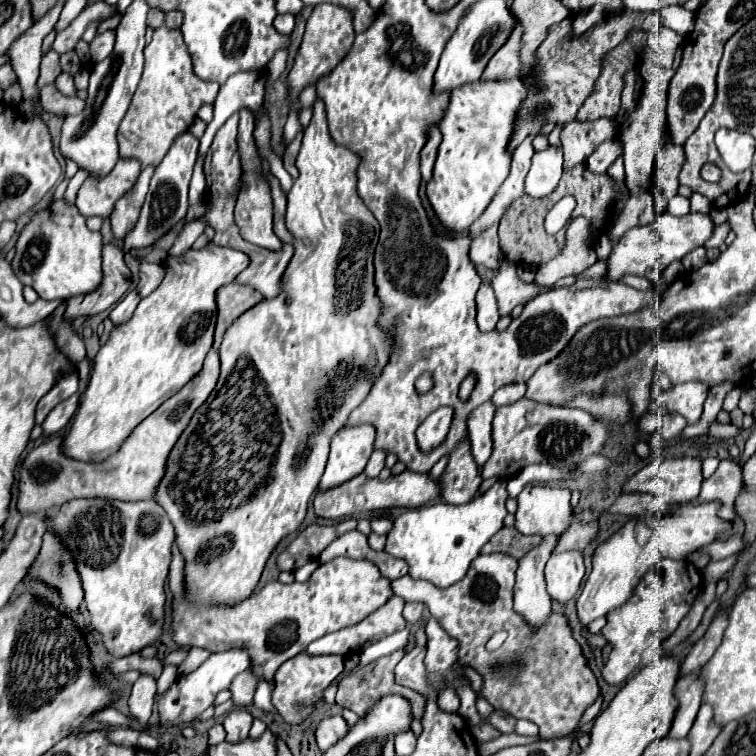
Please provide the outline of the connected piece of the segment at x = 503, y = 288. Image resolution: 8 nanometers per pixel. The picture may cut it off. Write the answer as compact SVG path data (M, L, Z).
M504 260L496 278L492 280L492 288L496 292L496 300L498 300L498 310L500 316L508 316L512 312L514 306L518 304L526 304L532 298L536 298L538 294L548 292L550 288L564 288L564 286L572 286L580 280L580 276L568 276L564 280L558 280L552 286L538 286L536 282L532 284L524 284L518 276L516 276L516 264Z

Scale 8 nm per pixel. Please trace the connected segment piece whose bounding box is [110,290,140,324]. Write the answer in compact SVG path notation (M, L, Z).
M136 290L128 292L128 294L110 310L110 320L112 320L114 324L126 322L126 320L132 316L132 312L136 310L138 302L140 302L140 294L138 294Z

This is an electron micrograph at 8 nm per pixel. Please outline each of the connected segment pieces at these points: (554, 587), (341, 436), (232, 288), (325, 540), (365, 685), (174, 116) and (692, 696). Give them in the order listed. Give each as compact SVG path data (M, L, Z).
M562 552L550 556L546 562L546 584L548 594L566 604L580 590L580 582L584 578L584 562L582 552Z
M368 424L338 430L330 444L330 458L318 492L320 488L336 488L336 484L344 484L344 480L358 476L374 450L374 436L376 432Z
M236 282L226 284L216 292L216 304L218 304L218 320L216 320L216 334L214 334L216 348L220 346L224 330L230 326L230 322L260 300L262 300L260 292Z
M348 518L348 520L342 520L338 524L310 524L308 528L304 528L296 540L292 540L292 544L280 554L278 558L278 566L280 570L294 570L296 564L300 562L310 562L310 560L316 560L320 556L320 552L332 542L336 540L338 536L342 536L344 532L348 530L354 530L356 528L356 520L354 518Z
M406 648L396 650L396 652L392 652L390 656L378 658L376 662L370 662L368 666L360 668L358 672L346 676L346 678L338 684L336 704L338 704L340 708L348 708L348 710L356 712L360 718L364 718L380 698L384 698L384 696L388 696L388 694L399 694L409 701L412 715L420 720L426 706L426 697L423 694L414 692L407 687L397 685L396 682L394 682L394 666L400 662L400 658L402 658L404 654L406 654Z
M158 28L152 42L144 48L144 58L142 80L118 130L120 156L138 158L142 168L158 166L162 162L172 140L190 128L198 108L204 102L214 102L220 88L218 84L200 80L192 74L192 60L180 30Z
M698 670L678 678L674 694L678 700L678 710L676 716L672 720L672 728L670 728L670 738L684 738L688 734L688 730L694 724L694 718L698 714L700 702L702 702L702 682L698 680Z

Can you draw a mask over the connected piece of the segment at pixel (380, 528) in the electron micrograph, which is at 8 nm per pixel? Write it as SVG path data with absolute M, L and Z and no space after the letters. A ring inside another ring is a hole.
M372 518L372 532L374 534L388 534L392 530L390 518Z

